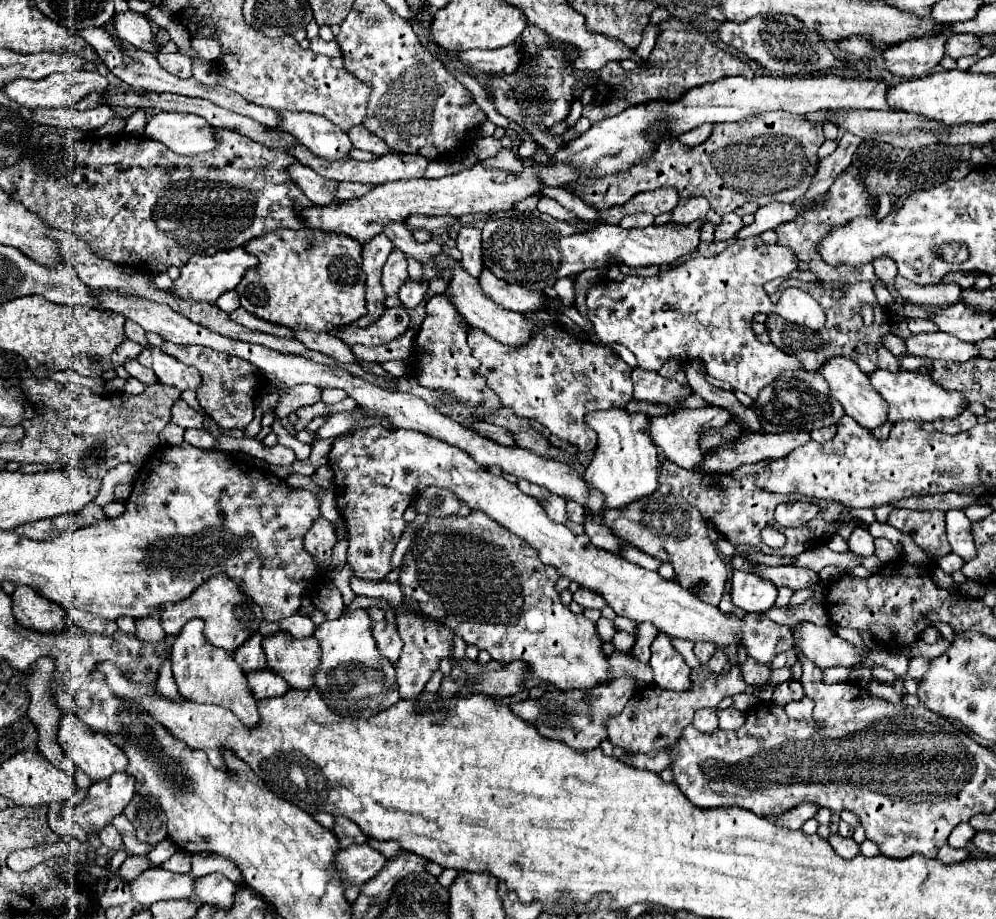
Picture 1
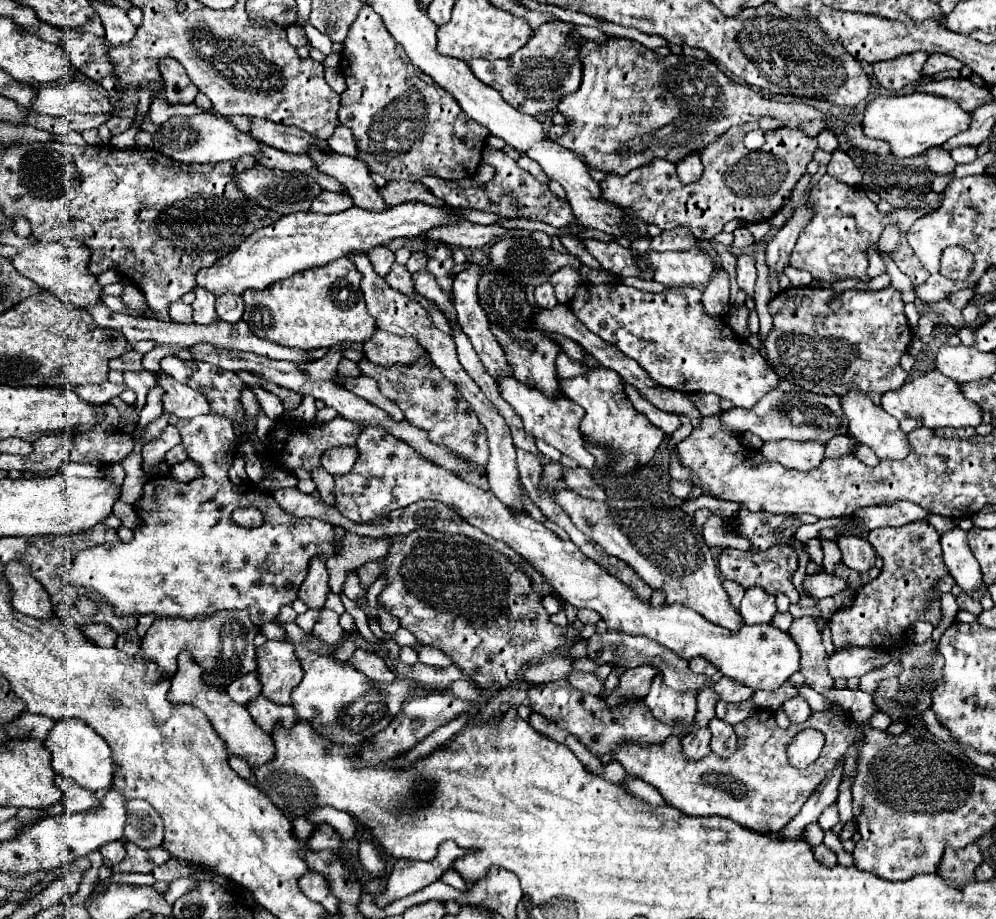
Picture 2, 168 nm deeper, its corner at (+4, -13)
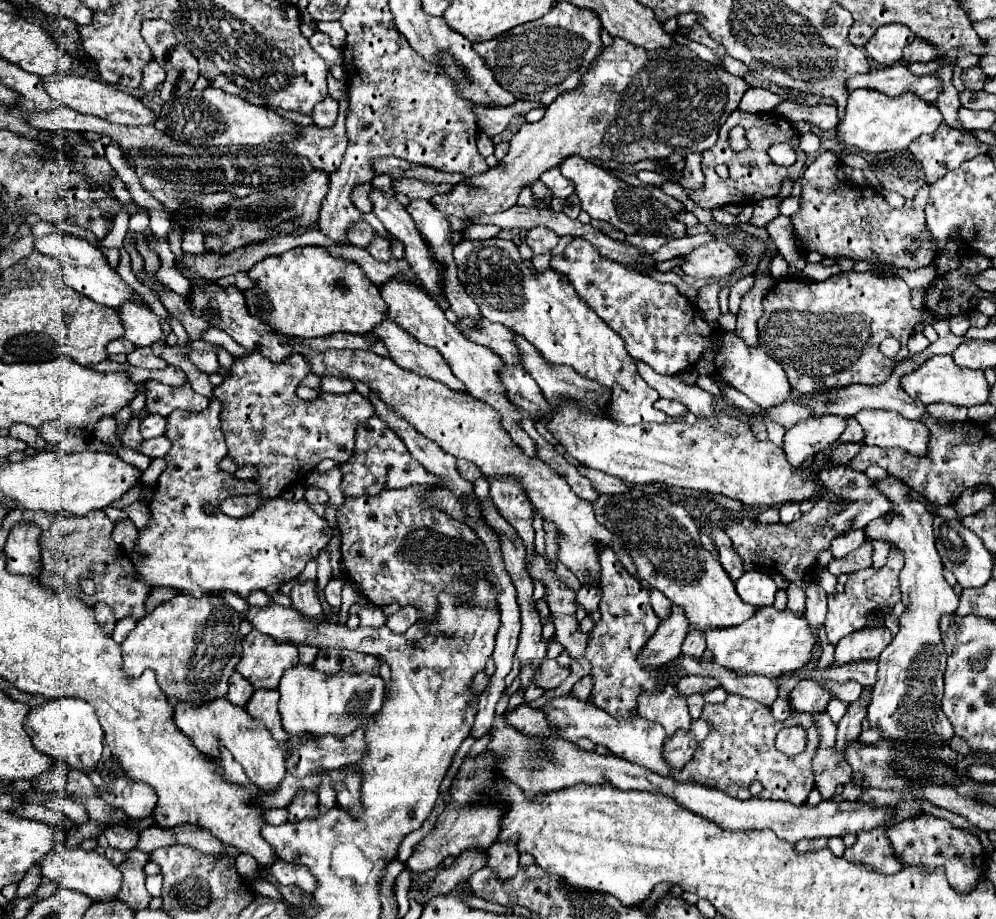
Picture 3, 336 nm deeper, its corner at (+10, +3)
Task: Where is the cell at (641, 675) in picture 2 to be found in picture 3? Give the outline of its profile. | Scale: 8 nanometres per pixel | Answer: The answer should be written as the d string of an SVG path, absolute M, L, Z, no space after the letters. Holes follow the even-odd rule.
M672 606L672 612L666 620L660 622L656 634L646 642L638 654L638 662L644 668L658 668L674 660L680 654L680 646L686 638L686 616L682 608Z

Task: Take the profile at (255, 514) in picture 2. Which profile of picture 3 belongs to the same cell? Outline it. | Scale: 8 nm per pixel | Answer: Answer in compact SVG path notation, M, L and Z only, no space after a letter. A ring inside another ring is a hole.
M250 352L244 358L236 358L230 376L214 388L214 398L222 402L220 420L228 456L238 466L256 464L260 468L260 476L256 478L260 493L226 498L220 504L226 516L242 518L252 514L261 496L274 498L284 488L302 484L324 458L346 462L352 456L356 426L374 414L374 406L356 390L350 394L321 393L316 400L300 400L296 388L308 374L310 364L304 356L298 356L298 352L294 352L294 356L290 354L280 364L260 352Z

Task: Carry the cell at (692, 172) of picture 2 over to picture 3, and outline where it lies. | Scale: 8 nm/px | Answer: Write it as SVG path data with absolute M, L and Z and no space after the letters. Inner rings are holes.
M698 152L686 154L684 170L682 170L682 176L680 176L680 182L678 182L682 188L700 188L702 186L700 160L702 160L702 156Z

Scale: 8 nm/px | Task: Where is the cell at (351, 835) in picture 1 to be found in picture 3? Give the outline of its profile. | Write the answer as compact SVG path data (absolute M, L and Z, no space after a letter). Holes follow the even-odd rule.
M300 792L296 794L296 798L290 802L288 806L290 816L306 816L306 818L318 818L320 810L318 810L318 796L312 792ZM304 804L304 812L300 812L298 806Z

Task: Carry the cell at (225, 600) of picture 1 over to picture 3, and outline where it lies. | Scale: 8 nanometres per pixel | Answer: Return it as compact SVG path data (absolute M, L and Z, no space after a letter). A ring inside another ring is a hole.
M176 594L152 614L138 620L136 628L122 642L124 672L140 676L146 668L152 668L170 702L188 698L188 694L204 696L194 698L194 702L226 696L228 678L242 658L242 636L238 626L240 614L232 610L220 594L202 598Z

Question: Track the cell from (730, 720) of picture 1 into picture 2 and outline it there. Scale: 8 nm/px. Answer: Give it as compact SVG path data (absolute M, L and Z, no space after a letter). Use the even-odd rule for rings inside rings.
M710 720L710 732L712 732L712 740L710 740L710 748L716 756L728 758L734 754L736 750L736 734L732 730L730 724L726 724L724 720Z

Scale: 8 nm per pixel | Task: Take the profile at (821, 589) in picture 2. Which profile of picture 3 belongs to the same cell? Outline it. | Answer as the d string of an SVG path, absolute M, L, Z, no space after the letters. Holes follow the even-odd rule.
M864 542L860 548L856 548L854 552L850 552L848 556L844 558L834 558L826 570L834 576L840 576L840 574L850 574L850 572L856 572L856 570L862 570L862 568L868 568L872 564L872 558L870 558L870 552L872 552L872 546L868 542Z

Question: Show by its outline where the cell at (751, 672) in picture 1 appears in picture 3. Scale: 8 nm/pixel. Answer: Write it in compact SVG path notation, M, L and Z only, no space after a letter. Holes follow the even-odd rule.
M684 676L682 680L678 680L678 692L682 692L682 696L700 694L700 692L704 694L718 686L720 686L720 682L710 676Z

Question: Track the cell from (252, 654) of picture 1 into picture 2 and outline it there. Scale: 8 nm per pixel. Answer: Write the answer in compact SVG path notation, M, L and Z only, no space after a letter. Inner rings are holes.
M256 672L244 674L244 676L236 678L236 680L228 686L226 692L230 694L230 698L232 698L236 704L246 706L248 700L254 700L254 698L260 694L260 680L258 680Z

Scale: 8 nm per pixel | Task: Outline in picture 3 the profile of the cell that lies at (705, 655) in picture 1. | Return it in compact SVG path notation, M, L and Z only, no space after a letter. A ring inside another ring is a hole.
M688 632L684 644L682 644L682 652L686 656L694 656L694 658L702 658L702 652L706 648L706 642L702 640L700 632Z

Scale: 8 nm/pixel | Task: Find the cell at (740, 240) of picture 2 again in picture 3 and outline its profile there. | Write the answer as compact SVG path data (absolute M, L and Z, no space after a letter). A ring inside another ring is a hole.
M774 196L770 200L762 200L760 204L754 206L754 212L752 212L752 218L750 218L750 226L756 226L756 228L766 228L766 224L778 216L778 204L780 200Z

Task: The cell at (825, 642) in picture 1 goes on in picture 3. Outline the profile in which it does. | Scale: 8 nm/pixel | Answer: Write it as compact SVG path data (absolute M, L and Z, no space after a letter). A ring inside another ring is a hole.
M886 626L862 628L858 632L852 632L836 644L834 662L828 668L838 668L842 664L850 664L856 660L876 660L880 652L890 644L890 640L892 634Z

